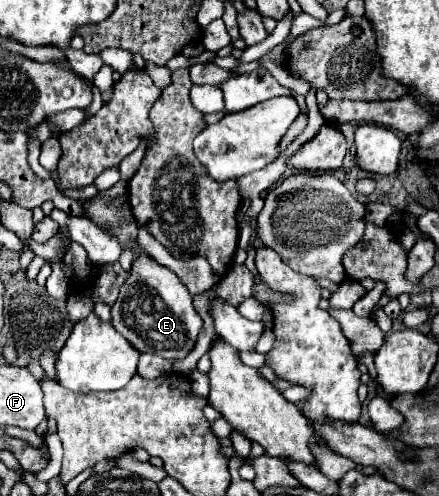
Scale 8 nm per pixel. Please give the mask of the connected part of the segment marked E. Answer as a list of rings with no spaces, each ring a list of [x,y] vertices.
[[[137,256],[129,278],[111,306],[111,324],[121,336],[125,336],[125,340],[129,340],[129,344],[133,344],[135,350],[175,360],[185,358],[193,348],[203,320],[193,308],[189,290],[173,270],[151,260],[149,256]]]

